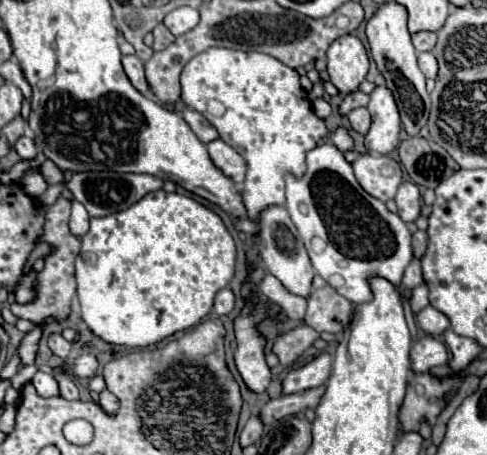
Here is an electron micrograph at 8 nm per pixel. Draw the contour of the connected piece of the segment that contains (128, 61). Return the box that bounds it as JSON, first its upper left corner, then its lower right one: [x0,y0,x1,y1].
[123,56,149,96]

